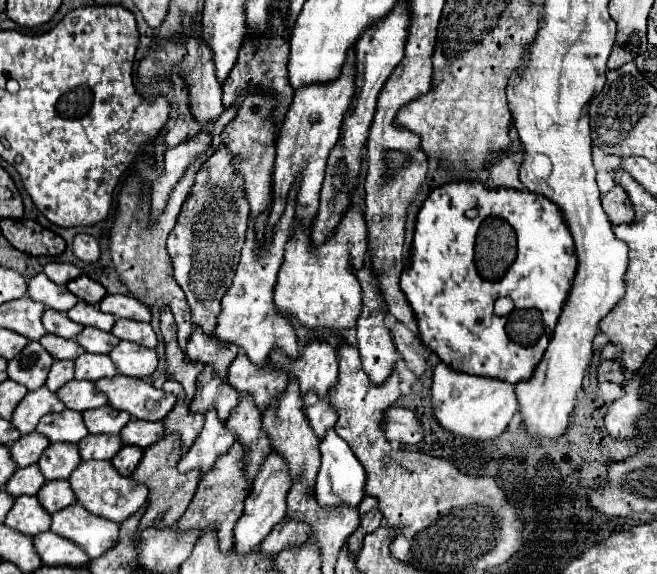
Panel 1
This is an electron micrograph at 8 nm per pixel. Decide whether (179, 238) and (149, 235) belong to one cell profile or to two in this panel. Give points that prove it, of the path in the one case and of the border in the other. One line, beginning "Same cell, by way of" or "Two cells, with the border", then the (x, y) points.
Two cells, with the border (175, 278), (173, 276), (172, 260), (167, 252), (166, 243), (171, 230), (175, 227), (178, 215), (183, 207), (183, 202), (186, 200)

